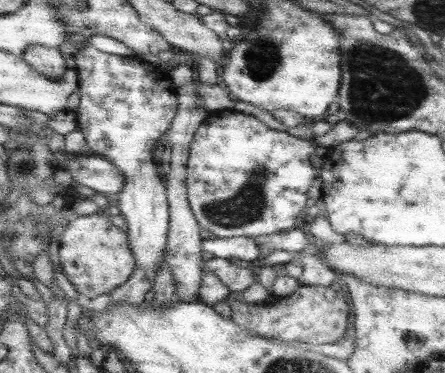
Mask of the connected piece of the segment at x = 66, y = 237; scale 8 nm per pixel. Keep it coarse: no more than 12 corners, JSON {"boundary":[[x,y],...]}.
{"boundary":[[104,210],[71,219],[57,251],[80,298],[103,301],[135,268]]}

